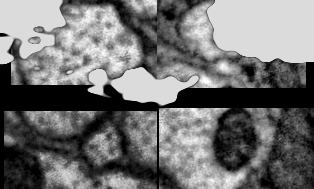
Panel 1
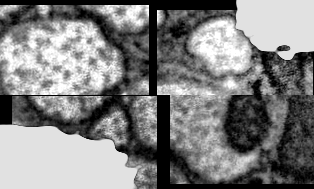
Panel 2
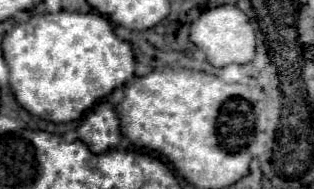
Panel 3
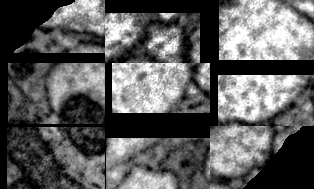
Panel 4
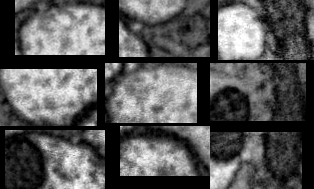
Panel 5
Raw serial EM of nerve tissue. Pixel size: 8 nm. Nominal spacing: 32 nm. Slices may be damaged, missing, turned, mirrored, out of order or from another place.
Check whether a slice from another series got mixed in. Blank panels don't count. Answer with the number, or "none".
none

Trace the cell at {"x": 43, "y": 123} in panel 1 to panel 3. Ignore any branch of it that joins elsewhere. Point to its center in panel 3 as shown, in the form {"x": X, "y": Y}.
{"x": 61, "y": 64}

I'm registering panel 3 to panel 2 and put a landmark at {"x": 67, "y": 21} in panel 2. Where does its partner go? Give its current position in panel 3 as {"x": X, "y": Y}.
{"x": 76, "y": 17}

